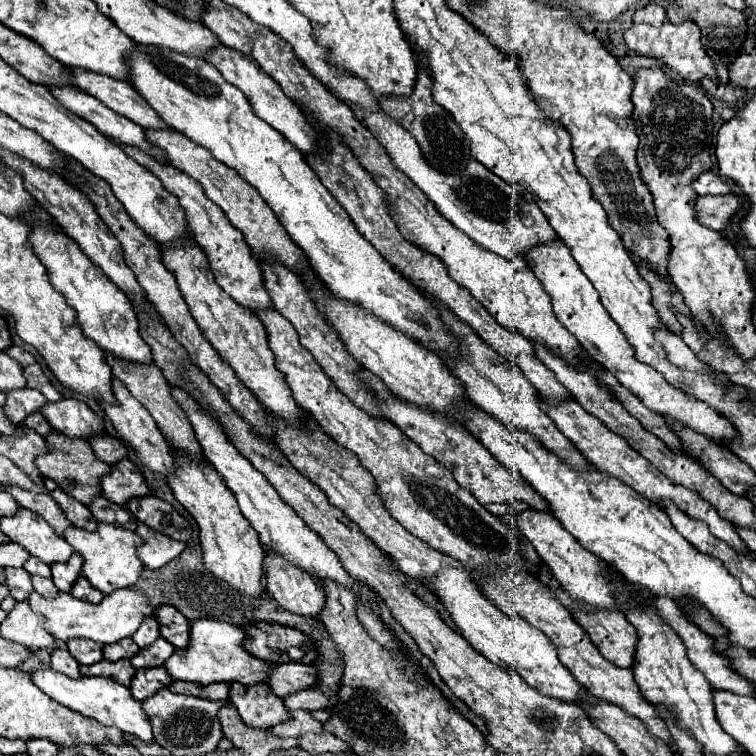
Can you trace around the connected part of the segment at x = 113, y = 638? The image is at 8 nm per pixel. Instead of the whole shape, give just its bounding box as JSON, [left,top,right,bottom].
[28,588,156,644]

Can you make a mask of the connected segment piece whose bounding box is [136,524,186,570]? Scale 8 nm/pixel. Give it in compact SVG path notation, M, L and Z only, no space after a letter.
M138 524L136 534L144 540L144 544L138 548L140 560L150 570L158 570L158 568L166 566L172 558L176 558L186 548L184 542L172 540L170 536L160 534L160 532L148 528L146 524Z

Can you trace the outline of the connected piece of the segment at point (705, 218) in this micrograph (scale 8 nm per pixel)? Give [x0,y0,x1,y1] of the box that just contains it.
[696,194,742,230]

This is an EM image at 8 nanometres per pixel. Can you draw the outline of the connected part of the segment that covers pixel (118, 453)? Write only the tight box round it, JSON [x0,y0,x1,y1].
[90,434,128,464]

